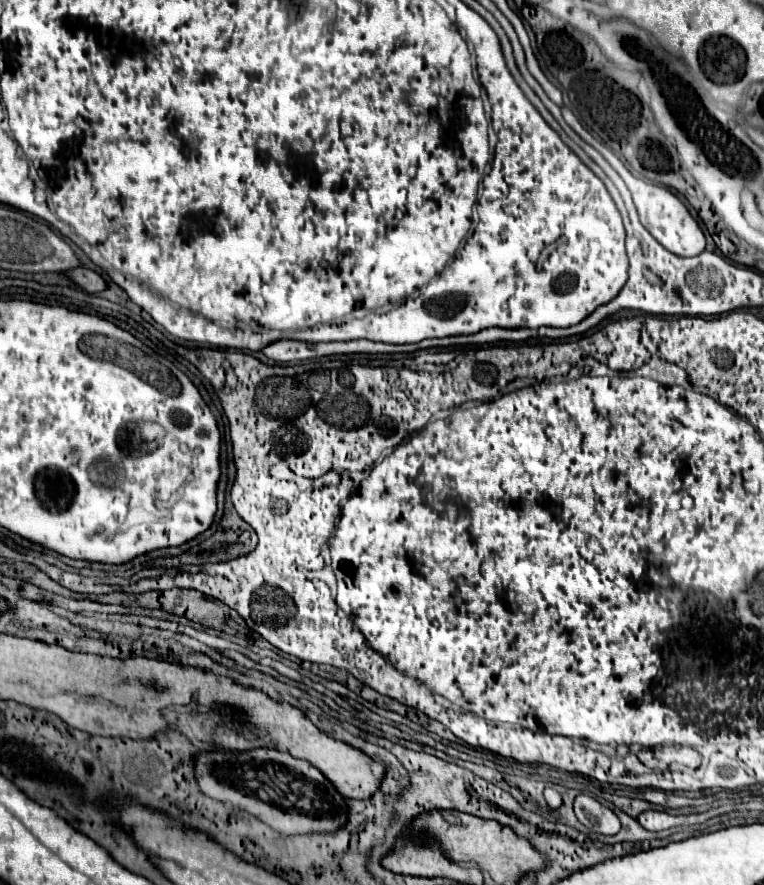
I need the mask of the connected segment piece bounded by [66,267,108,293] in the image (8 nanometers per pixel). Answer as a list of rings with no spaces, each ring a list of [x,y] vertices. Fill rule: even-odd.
[[[80,267],[80,269],[72,269],[68,271],[66,275],[70,275],[74,279],[74,283],[78,283],[82,289],[86,289],[88,293],[98,293],[98,291],[104,291],[108,285],[106,281],[92,269],[86,269],[86,267]]]

